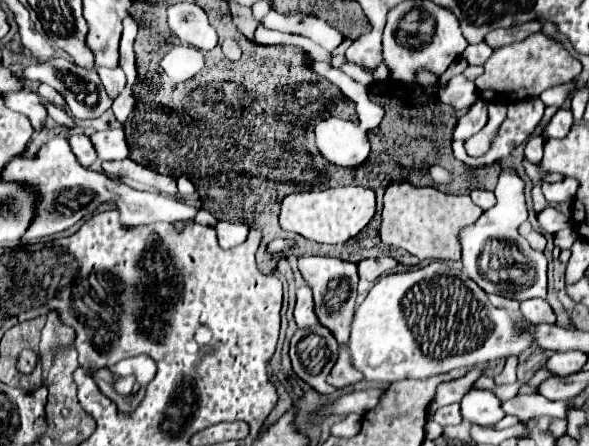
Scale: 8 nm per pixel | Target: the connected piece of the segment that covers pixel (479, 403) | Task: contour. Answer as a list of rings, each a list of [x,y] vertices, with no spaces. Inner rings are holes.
[[[471,389],[461,401],[461,415],[475,425],[491,427],[505,417],[505,411],[501,409],[501,401],[489,389]]]

